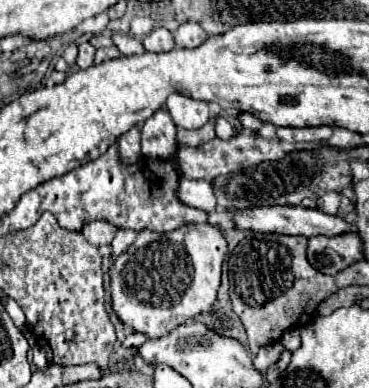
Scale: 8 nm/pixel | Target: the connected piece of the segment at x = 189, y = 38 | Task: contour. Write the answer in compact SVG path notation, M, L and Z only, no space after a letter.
M186 22L186 24L182 24L182 26L174 32L176 48L196 48L196 46L200 46L206 38L208 38L208 34L206 34L206 32L202 30L202 26L196 24L196 22Z

